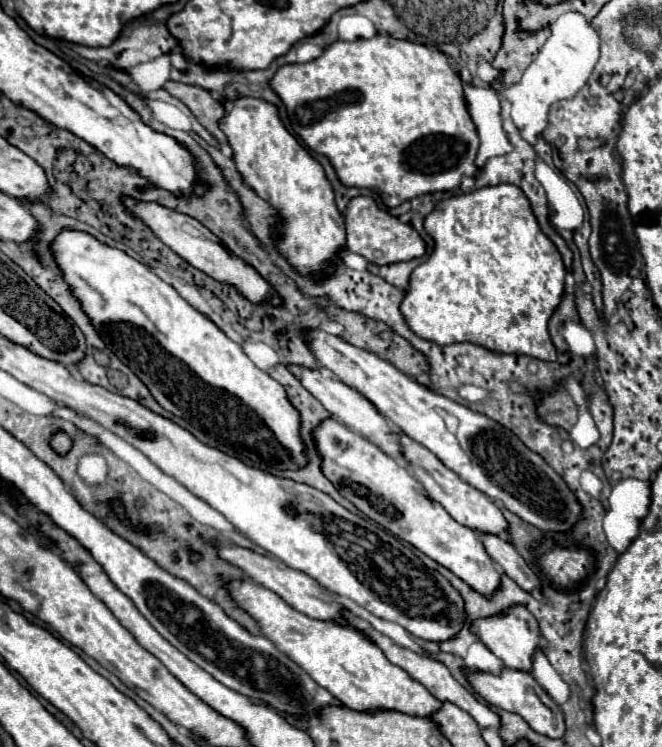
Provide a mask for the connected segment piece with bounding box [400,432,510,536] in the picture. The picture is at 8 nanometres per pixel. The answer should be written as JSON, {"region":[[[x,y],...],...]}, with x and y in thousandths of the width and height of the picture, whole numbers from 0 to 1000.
{"region":[[[604,578],[604,594],[610,602],[610,616],[616,621],[616,629],[640,648],[647,664],[656,672],[665,672],[671,677],[671,683],[698,704],[707,704],[725,715],[746,715],[746,718],[758,718],[758,715],[770,715],[770,701],[764,699],[755,677],[749,677],[734,661],[728,661],[725,656],[719,656],[716,651],[704,648],[701,643],[692,640],[692,635],[686,635],[683,629],[677,629],[650,602],[644,602],[640,597],[634,597],[631,592],[625,592],[622,586],[610,584]]]}

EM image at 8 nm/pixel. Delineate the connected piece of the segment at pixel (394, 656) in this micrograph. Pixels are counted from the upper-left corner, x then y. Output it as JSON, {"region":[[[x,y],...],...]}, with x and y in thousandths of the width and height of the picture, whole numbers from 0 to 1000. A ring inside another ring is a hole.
{"region":[[[520,817],[520,825],[535,835],[535,841],[541,841],[541,843],[547,843],[547,846],[553,846],[562,857],[565,857],[565,862],[580,873],[580,878],[592,886],[592,889],[598,889],[598,892],[604,892],[607,897],[613,897],[616,902],[619,902],[619,908],[622,910],[628,910],[628,913],[634,913],[656,934],[662,934],[665,940],[683,940],[686,945],[695,945],[701,953],[707,953],[716,964],[719,964],[719,969],[722,972],[737,972],[737,975],[758,975],[758,967],[755,967],[755,959],[737,945],[737,942],[728,942],[728,940],[722,940],[719,934],[716,934],[716,929],[713,926],[707,926],[683,902],[680,902],[680,897],[668,889],[668,886],[662,886],[662,884],[656,884],[656,881],[644,881],[644,878],[634,878],[634,876],[628,876],[628,873],[622,873],[622,870],[610,870],[610,867],[604,867],[604,865],[598,865],[589,854],[583,854],[583,851],[577,851],[574,846],[568,846],[553,830],[547,830],[547,827],[541,827],[538,822],[532,822],[532,819],[526,819],[526,817]]]}

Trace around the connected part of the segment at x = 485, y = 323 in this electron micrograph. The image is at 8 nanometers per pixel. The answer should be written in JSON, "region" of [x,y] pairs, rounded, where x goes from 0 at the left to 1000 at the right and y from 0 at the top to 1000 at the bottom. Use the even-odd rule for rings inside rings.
{"region":[[[752,246],[710,260],[668,268],[640,295],[659,329],[650,345],[625,359],[613,399],[604,410],[616,436],[659,461],[716,458],[743,471],[795,474],[822,485],[840,485],[840,463],[831,455],[828,431],[852,396],[855,359],[846,337],[816,308],[792,257],[773,246]]]}

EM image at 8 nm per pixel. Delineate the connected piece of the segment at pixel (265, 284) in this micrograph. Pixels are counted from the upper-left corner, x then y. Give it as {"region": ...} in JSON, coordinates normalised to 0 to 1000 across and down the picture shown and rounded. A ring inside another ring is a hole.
{"region":[[[187,265],[187,276],[208,289],[218,300],[224,300],[230,305],[230,311],[251,327],[257,329],[272,345],[278,345],[284,353],[290,353],[293,359],[305,361],[308,367],[314,367],[317,372],[338,378],[344,383],[356,383],[356,388],[363,388],[363,394],[369,394],[369,399],[375,399],[381,407],[387,404],[399,404],[399,399],[405,399],[405,404],[423,404],[423,399],[417,399],[417,394],[411,394],[411,383],[405,375],[399,375],[393,367],[387,367],[387,361],[381,361],[381,356],[375,356],[372,351],[363,351],[363,345],[356,345],[314,305],[308,305],[299,295],[269,286],[263,281],[245,278],[233,270],[205,270],[199,265]]]}

